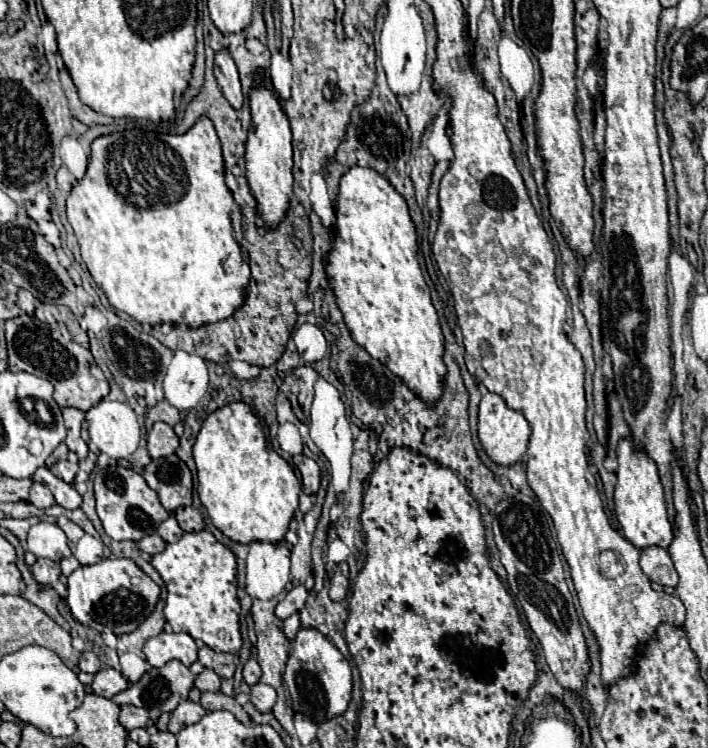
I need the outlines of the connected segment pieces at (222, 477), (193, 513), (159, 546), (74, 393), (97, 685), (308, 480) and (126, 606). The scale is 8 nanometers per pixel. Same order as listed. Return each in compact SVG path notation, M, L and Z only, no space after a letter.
M230 402L218 410L214 410L212 414L206 416L206 420L202 422L202 428L196 436L196 442L194 442L194 462L196 462L196 468L198 468L198 496L200 496L200 502L202 506L206 508L208 512L208 518L210 522L220 530L224 532L230 540L236 540L236 542L242 542L242 544L248 544L248 542L254 542L254 540L260 540L260 542L282 542L284 540L284 534L288 530L288 522L290 518L294 516L296 508L298 508L298 492L300 492L300 482L292 470L292 466L272 448L272 442L270 442L270 428L268 424L254 412L254 408L246 402Z
M180 506L174 516L184 532L200 532L204 528L204 516L194 506Z
M158 534L144 536L144 540L140 540L140 542L138 542L138 548L140 548L142 552L150 554L150 556L154 556L154 554L162 552L162 550L164 550L164 546L166 546L166 542L164 542Z
M20 314L6 322L6 342L8 342L8 370L28 372L38 378L48 380L54 386L54 400L58 406L74 406L80 410L92 408L108 394L108 380L96 366L94 356L88 348L76 344L62 322L48 326L28 314Z
M102 668L100 672L94 674L94 682L92 682L92 690L98 696L104 698L112 698L114 694L122 692L128 688L128 680L114 668Z
M294 456L294 464L302 474L302 488L306 494L316 494L320 488L320 466L308 456Z
M104 558L98 564L82 566L68 576L68 596L66 606L74 620L96 630L108 632L112 630L116 636L124 632L132 632L144 622L144 616L152 612L156 600L160 596L160 588L128 558Z

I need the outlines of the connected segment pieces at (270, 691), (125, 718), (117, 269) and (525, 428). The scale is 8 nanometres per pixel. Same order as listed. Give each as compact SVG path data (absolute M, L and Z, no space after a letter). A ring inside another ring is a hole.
M258 682L258 684L254 684L252 688L250 688L250 700L252 700L252 704L258 708L258 710L270 710L272 708L272 704L276 702L276 690L272 688L272 686L268 686L268 684L262 684L262 682Z
M120 706L120 724L126 730L134 730L134 728L144 728L144 724L148 722L148 710L146 708L138 708L138 706Z
M200 116L198 122L184 134L156 134L156 132L144 132L140 128L134 128L134 130L98 136L92 142L92 154L90 154L88 170L84 178L78 180L70 190L70 196L66 200L66 212L68 212L68 222L72 224L74 234L78 238L82 260L88 272L92 274L94 282L102 288L108 302L116 310L126 312L136 322L150 324L150 326L172 322L172 324L188 324L196 328L200 324L218 322L232 316L232 312L240 308L240 304L244 302L244 288L248 286L250 268L248 268L246 256L242 254L242 214L240 214L240 206L234 202L232 192L224 182L222 148L220 148L220 140L216 136L214 124L208 116Z
M486 392L482 396L480 412L478 412L478 438L480 438L482 450L488 454L488 458L492 462L508 468L522 460L526 446L528 446L528 438L530 438L530 426L528 426L526 418L520 412L510 410L504 404L504 400L500 400L500 396Z

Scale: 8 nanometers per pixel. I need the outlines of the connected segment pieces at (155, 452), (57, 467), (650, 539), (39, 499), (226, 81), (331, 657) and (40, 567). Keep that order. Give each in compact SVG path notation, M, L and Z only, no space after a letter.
M156 422L152 426L152 430L148 432L148 452L152 458L164 458L170 456L172 452L176 452L178 448L178 436L172 430L172 426L164 424L164 422Z
M68 460L59 461L50 468L55 476L62 478L62 480L68 483L73 482L78 469L79 467L77 464L72 464Z
M630 438L620 440L616 454L618 454L618 470L616 470L618 482L614 486L614 504L626 540L634 544L638 550L650 546L660 546L668 550L670 542L674 540L674 534L666 516L664 490L662 490L656 464L646 454L634 454Z
M38 482L32 484L32 488L30 488L30 498L28 498L28 500L30 500L34 506L38 506L38 508L48 508L48 506L54 504L52 492L50 492L44 484L38 484Z
M218 50L216 52L216 56L214 56L214 74L216 74L216 82L220 84L226 100L234 108L240 108L244 96L242 96L242 90L240 90L236 64L234 64L228 50Z
M302 628L296 634L292 654L284 670L284 686L288 690L288 706L294 714L304 714L316 724L342 716L352 698L352 672L342 652L328 642L318 630Z
M38 558L32 566L32 574L40 584L56 584L60 578L60 564L48 558Z

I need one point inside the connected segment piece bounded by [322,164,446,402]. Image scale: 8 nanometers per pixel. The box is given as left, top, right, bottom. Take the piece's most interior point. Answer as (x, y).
(372, 265)

